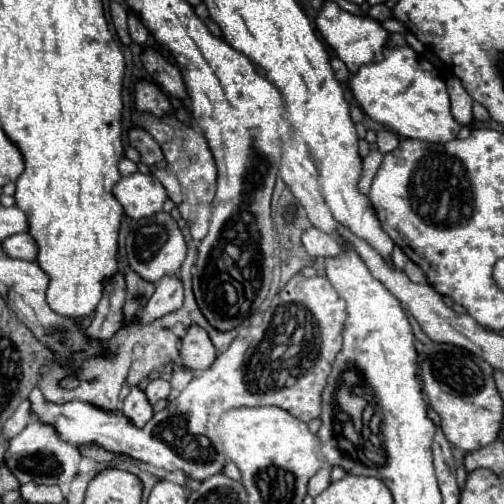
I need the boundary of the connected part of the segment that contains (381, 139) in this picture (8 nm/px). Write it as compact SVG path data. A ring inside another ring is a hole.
M381 131L381 133L377 133L377 145L379 145L381 153L391 153L399 145L399 139L391 131Z

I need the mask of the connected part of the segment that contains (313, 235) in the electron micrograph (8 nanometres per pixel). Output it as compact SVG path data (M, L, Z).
M315 227L307 229L303 235L301 235L301 243L305 247L305 251L309 253L309 257L335 257L339 255L341 247L339 247L339 241L329 235L329 233L323 233Z

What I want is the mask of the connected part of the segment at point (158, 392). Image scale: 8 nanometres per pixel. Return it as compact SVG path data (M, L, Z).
M153 379L149 385L147 385L147 399L151 401L151 403L157 403L159 399L167 399L167 395L169 395L169 391L171 391L171 385L169 385L169 381L165 381L165 379Z

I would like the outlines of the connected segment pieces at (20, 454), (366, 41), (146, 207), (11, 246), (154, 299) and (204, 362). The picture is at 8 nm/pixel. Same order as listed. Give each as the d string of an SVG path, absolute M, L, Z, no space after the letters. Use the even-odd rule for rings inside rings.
M33 419L17 437L9 441L5 451L5 465L19 479L19 483L43 483L43 485L61 485L69 483L77 475L77 465L81 461L81 453L75 445L63 443L59 435L55 435L53 427L39 423Z
M325 1L321 5L321 11L315 17L315 27L323 35L325 43L335 51L335 55L347 65L349 73L355 73L361 65L383 59L383 47L387 43L387 31L381 27L379 21L371 17L357 17L347 11L343 11L337 3Z
M143 173L121 177L113 187L113 195L131 219L143 219L159 213L167 199L163 185L153 175Z
M17 233L11 235L3 241L3 251L9 257L25 259L25 261L35 261L35 241L27 233Z
M163 277L155 285L155 293L149 297L147 305L137 313L137 321L147 325L161 319L167 313L177 311L183 305L183 283L179 277Z
M199 325L187 327L185 335L181 337L183 365L193 371L205 371L207 367L213 365L215 357L217 357L217 351L215 351L207 331L201 329Z

